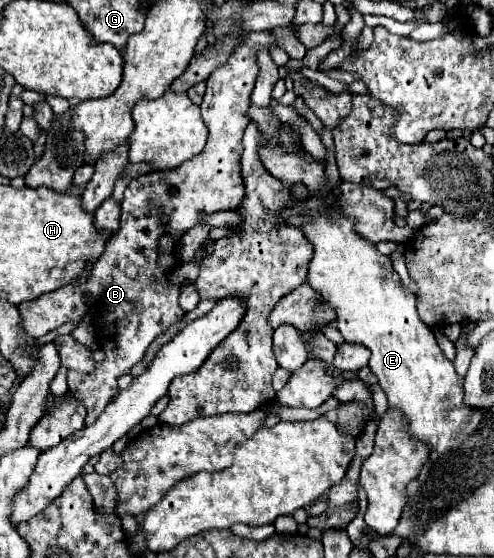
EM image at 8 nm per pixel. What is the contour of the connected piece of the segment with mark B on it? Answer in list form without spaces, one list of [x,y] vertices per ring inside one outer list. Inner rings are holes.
[[[251,32],[247,42],[235,50],[225,66],[215,70],[207,78],[207,92],[201,102],[201,116],[209,128],[207,146],[195,158],[183,162],[171,172],[151,172],[143,178],[131,180],[121,202],[121,226],[107,242],[107,250],[95,262],[89,278],[81,284],[67,284],[59,290],[19,304],[23,328],[33,338],[41,338],[59,326],[69,322],[81,322],[87,316],[87,296],[95,304],[97,318],[97,344],[105,352],[105,360],[89,374],[69,372],[69,390],[87,408],[85,424],[93,424],[105,406],[119,394],[117,378],[129,374],[131,368],[145,356],[149,344],[165,332],[177,320],[183,320],[185,312],[179,305],[180,287],[171,284],[171,272],[177,268],[159,266],[159,238],[181,236],[193,228],[205,214],[237,210],[245,184],[241,178],[241,152],[243,132],[249,124],[247,108],[253,92],[255,78],[259,74],[255,54],[259,48],[275,46],[273,32]],[[161,214],[169,216],[167,224],[161,224]]]

